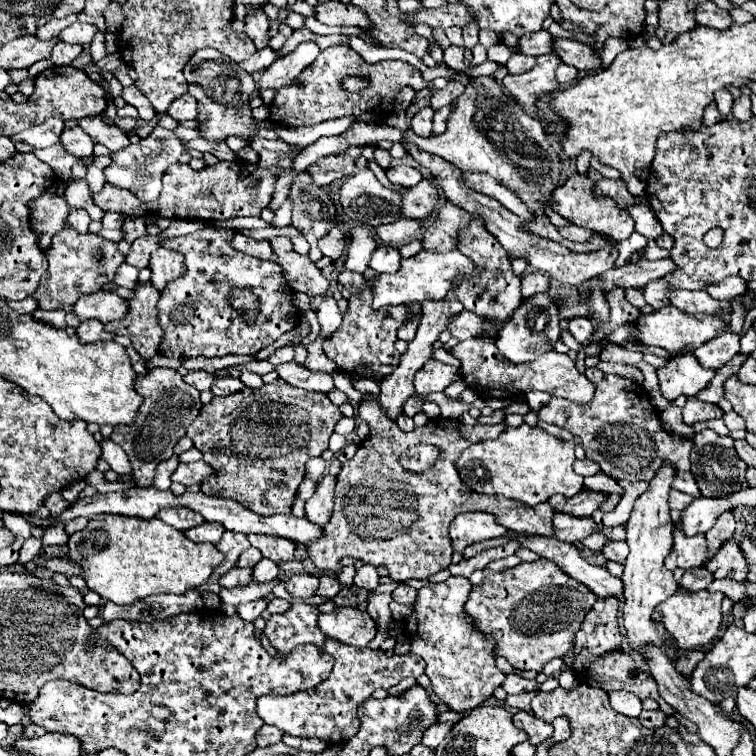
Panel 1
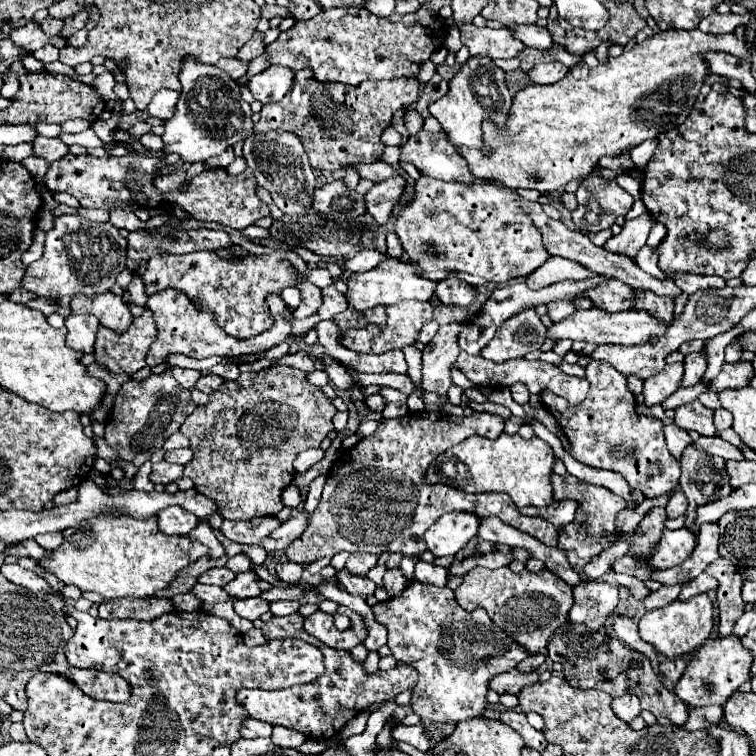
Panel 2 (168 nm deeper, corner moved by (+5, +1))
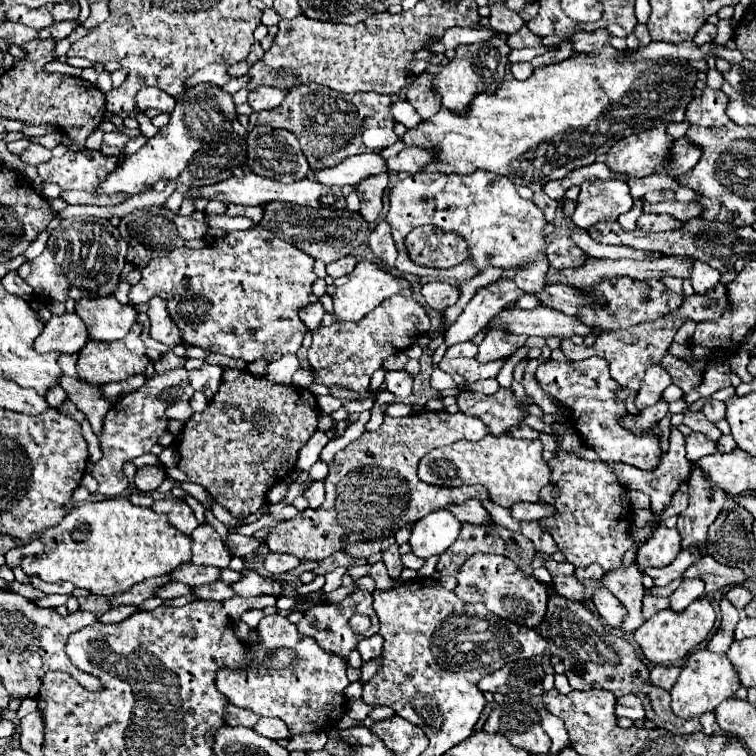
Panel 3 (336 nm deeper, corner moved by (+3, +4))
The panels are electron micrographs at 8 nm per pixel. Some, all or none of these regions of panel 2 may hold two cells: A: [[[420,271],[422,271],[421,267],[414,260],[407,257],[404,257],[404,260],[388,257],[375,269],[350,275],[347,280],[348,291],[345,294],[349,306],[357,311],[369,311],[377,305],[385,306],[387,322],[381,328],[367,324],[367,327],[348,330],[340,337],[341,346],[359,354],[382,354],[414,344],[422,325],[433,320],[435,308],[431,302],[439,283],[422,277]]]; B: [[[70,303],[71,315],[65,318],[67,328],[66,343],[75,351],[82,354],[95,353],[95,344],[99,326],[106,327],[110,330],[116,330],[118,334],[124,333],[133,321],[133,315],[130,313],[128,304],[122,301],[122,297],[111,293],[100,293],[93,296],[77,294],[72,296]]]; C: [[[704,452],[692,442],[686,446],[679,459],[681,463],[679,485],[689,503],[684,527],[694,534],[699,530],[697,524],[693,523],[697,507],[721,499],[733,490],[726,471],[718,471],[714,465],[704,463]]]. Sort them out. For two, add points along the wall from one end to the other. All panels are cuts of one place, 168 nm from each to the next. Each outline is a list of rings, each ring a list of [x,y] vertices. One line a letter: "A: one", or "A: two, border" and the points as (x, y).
A: two, border (430, 302), (427, 300), (404, 299), (385, 306)
B: two, border (71, 314), (88, 312), (97, 319), (100, 325)
C: one

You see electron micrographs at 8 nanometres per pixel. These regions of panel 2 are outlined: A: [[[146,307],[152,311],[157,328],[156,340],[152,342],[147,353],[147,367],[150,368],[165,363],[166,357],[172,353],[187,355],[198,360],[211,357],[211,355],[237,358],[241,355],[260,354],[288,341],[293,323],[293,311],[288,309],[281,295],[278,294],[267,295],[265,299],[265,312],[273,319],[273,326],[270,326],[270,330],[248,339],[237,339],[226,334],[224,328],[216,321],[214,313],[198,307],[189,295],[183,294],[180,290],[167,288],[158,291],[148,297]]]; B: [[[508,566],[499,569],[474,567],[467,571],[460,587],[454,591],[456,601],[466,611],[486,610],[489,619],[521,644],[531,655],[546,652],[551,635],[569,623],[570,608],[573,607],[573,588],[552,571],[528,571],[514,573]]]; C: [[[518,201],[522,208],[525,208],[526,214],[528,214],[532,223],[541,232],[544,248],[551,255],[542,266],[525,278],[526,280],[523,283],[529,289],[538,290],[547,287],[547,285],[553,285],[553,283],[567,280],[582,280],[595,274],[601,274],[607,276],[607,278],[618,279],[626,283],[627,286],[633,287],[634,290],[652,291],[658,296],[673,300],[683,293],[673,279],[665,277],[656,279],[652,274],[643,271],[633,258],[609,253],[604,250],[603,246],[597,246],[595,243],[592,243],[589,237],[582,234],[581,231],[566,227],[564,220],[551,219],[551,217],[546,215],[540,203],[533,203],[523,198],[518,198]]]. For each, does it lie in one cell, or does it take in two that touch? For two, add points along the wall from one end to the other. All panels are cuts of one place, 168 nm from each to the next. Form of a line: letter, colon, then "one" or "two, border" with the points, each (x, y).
A: one
B: one
C: two, border (551, 256), (558, 255), (577, 261), (594, 274)

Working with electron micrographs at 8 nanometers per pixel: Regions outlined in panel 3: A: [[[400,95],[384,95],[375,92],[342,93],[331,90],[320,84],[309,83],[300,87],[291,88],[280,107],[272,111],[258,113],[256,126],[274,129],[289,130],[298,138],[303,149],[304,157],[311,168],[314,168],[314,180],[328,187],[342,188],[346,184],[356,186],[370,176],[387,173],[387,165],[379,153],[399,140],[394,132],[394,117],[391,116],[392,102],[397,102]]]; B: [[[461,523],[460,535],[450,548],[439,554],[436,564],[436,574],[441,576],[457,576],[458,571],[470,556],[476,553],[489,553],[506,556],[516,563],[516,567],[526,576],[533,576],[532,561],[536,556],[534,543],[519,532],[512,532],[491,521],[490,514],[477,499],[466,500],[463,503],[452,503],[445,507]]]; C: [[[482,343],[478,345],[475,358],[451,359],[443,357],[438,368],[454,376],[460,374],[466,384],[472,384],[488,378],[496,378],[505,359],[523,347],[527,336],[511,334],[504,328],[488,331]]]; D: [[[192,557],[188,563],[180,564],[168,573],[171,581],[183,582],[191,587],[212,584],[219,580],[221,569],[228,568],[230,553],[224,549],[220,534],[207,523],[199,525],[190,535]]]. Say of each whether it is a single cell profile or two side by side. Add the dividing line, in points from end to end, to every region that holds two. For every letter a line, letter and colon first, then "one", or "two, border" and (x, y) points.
A: two, border (378, 153), (355, 153), (331, 167), (323, 167), (316, 170)
B: two, border (490, 521), (481, 524), (462, 523)
C: two, border (474, 359), (481, 362), (504, 359)
D: two, border (191, 561), (197, 564), (213, 565), (220, 569)

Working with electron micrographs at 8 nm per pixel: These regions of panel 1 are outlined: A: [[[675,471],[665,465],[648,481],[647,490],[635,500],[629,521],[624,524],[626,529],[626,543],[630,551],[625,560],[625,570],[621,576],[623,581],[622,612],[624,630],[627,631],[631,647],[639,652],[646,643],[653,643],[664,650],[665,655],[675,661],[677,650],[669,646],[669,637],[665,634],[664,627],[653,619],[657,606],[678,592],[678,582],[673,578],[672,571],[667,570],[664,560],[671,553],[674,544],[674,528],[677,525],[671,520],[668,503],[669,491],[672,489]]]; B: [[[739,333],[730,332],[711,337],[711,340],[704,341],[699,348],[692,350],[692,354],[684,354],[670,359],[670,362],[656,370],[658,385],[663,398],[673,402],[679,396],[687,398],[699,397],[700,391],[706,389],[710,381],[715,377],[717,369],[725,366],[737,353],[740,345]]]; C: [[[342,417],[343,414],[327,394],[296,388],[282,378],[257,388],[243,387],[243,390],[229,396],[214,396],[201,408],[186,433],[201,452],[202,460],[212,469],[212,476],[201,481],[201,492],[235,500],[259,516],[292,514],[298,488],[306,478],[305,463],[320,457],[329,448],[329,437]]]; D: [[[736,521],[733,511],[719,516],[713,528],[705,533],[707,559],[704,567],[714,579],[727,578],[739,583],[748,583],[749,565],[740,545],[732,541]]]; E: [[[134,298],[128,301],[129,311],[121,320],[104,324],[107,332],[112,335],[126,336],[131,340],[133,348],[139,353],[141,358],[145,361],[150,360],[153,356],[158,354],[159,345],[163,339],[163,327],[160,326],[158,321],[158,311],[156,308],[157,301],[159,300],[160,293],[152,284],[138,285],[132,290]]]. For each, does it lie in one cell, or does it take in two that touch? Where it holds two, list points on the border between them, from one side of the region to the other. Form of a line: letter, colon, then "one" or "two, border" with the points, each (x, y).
A: one
B: two, border (691, 355), (701, 366), (715, 371)
C: one
D: two, border (731, 541), (726, 541), (706, 561)
E: one

